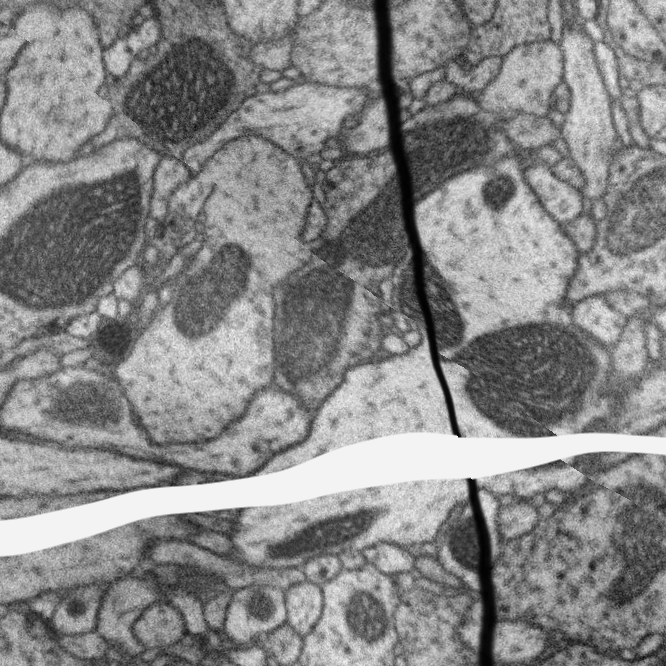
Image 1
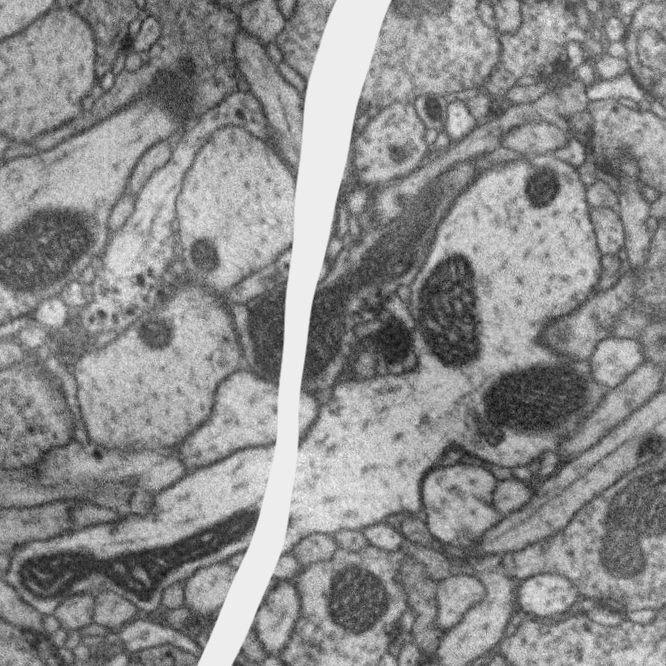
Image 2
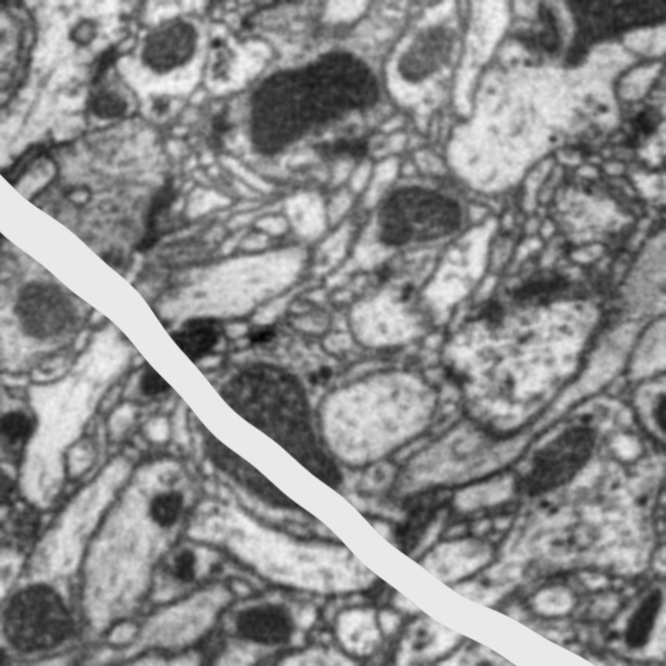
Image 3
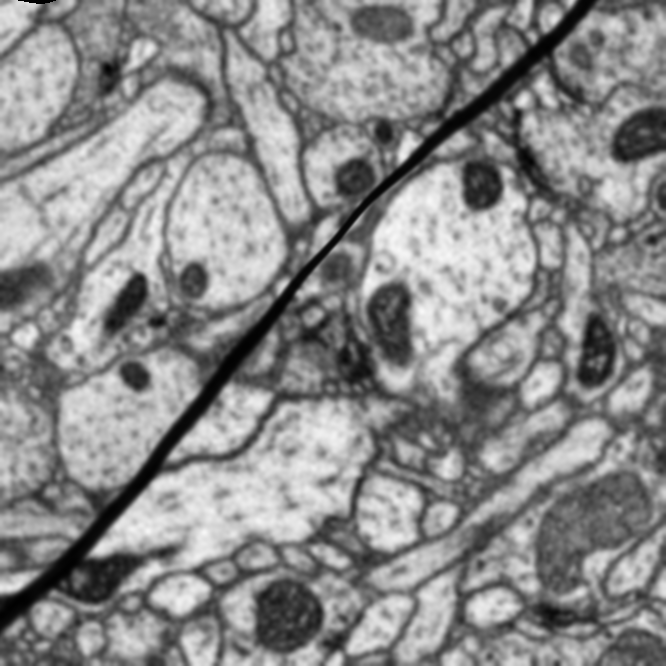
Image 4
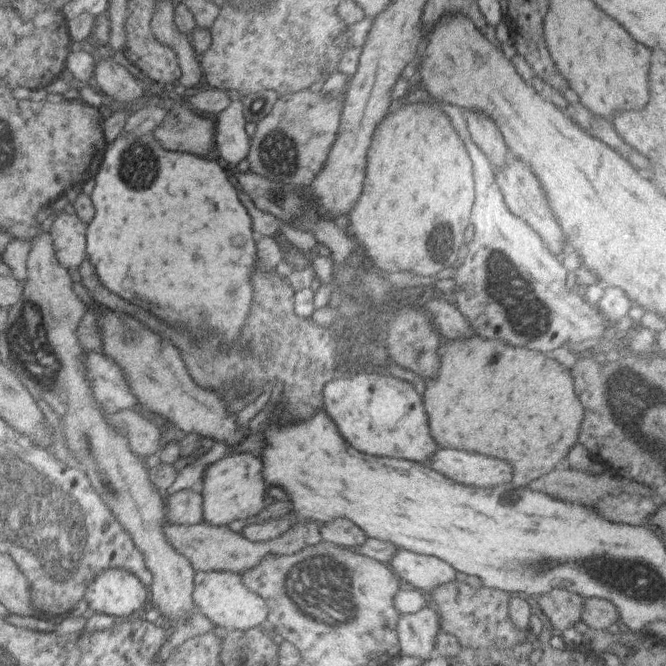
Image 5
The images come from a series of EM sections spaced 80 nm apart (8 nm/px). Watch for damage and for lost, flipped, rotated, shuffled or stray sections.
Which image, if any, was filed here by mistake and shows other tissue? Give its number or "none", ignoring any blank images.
3

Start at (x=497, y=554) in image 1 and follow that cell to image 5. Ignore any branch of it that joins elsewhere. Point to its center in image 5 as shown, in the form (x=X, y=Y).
(x=230, y=487)

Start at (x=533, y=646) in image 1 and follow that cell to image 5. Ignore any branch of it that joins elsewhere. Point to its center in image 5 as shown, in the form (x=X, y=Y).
(x=110, y=592)

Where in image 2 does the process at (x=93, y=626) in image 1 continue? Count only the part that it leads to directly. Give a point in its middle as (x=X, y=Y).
(x=517, y=250)

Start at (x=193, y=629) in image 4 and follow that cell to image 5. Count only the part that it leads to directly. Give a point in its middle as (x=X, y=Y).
(x=414, y=634)

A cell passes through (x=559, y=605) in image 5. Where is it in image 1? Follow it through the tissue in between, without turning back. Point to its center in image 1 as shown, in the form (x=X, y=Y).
(x=161, y=627)

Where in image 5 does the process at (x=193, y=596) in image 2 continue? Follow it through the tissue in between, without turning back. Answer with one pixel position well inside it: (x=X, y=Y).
(x=424, y=572)

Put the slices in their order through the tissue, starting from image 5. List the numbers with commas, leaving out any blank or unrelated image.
5, 4, 2, 1

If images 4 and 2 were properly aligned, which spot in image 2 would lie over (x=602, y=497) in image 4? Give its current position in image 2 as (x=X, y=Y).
(x=664, y=481)

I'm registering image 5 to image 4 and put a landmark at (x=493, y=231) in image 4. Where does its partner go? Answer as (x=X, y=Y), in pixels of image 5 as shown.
(x=127, y=219)

